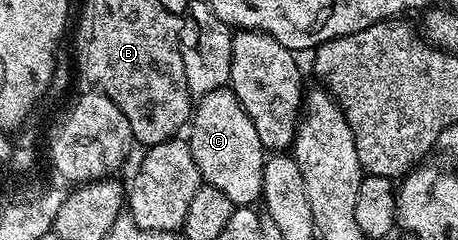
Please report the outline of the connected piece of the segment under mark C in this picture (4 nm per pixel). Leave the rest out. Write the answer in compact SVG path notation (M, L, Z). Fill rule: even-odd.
M224 86L198 96L189 120L189 142L193 161L197 161L200 180L213 189L221 189L236 207L250 207L260 202L263 193L265 149L249 113L231 90Z

